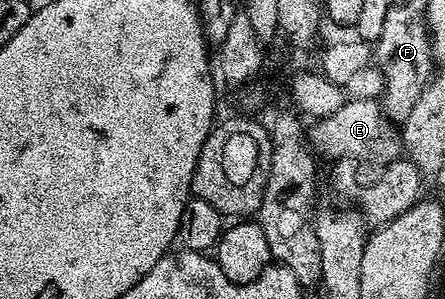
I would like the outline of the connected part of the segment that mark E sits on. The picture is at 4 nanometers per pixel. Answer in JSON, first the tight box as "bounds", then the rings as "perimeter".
{"bounds":[306,99,402,165],"perimeter":[[[348,99],[338,113],[315,120],[306,138],[317,156],[325,155],[331,161],[352,157],[348,155],[369,155],[376,165],[389,165],[402,155],[401,132],[385,115],[383,106],[377,100]]]}

